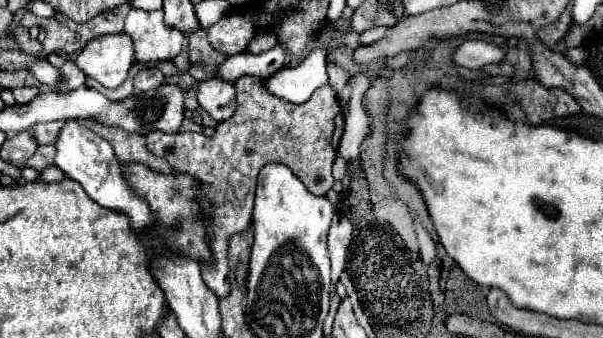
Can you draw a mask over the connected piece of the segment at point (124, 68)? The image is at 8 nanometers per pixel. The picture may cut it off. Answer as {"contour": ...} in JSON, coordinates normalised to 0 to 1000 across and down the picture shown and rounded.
{"contour":[[[209,98],[156,109],[126,169],[126,192],[139,222],[159,234],[176,263],[199,257],[222,180],[222,127]]]}

